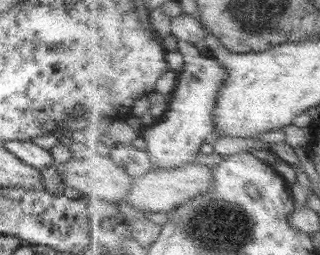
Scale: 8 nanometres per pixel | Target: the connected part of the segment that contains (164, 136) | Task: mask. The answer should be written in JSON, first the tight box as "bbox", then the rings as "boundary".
{"bbox":[143,39,229,170],"boundary":[[[179,39],[180,51],[186,56],[186,66],[171,94],[169,109],[163,118],[157,119],[143,133],[147,151],[151,154],[155,170],[173,170],[195,163],[202,146],[212,141],[217,132],[217,104],[221,88],[229,79],[229,68],[221,60],[206,57],[194,43]]]}

